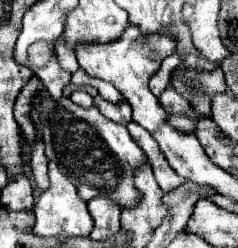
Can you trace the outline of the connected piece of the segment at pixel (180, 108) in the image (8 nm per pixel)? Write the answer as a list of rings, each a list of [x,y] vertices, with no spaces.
[[[167,84],[167,88],[159,96],[161,106],[167,110],[167,114],[187,114],[189,112],[189,102],[173,88],[173,84]]]

